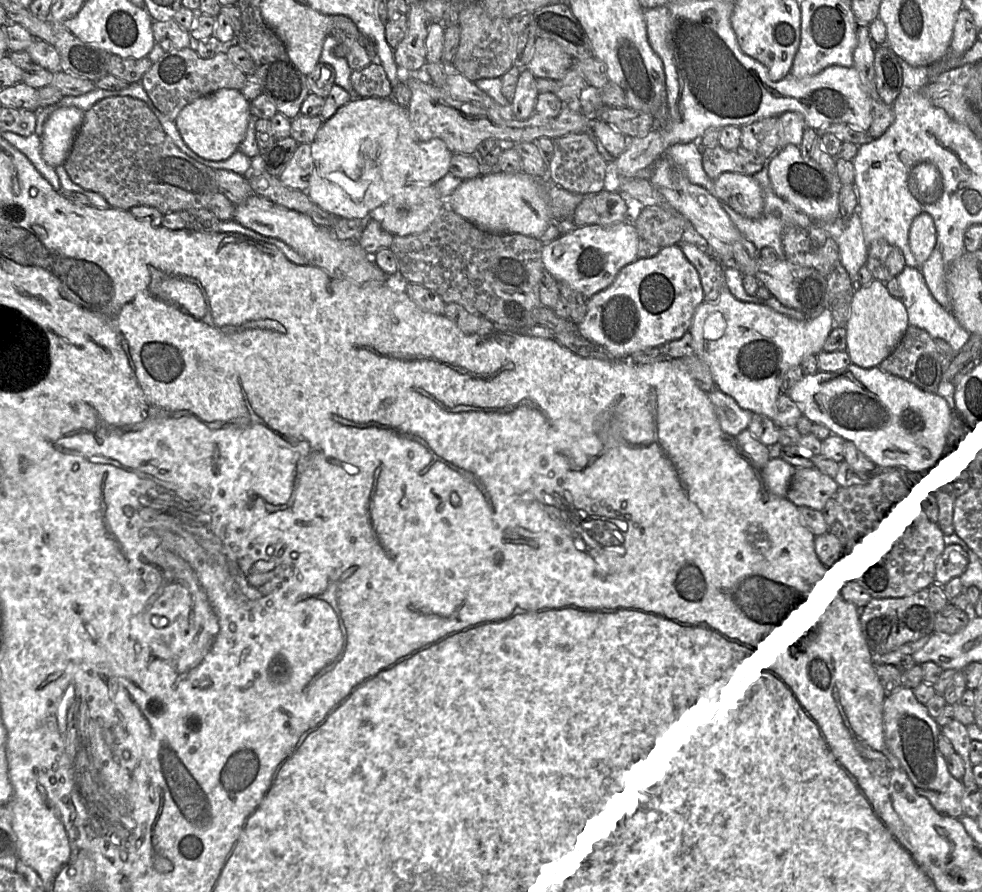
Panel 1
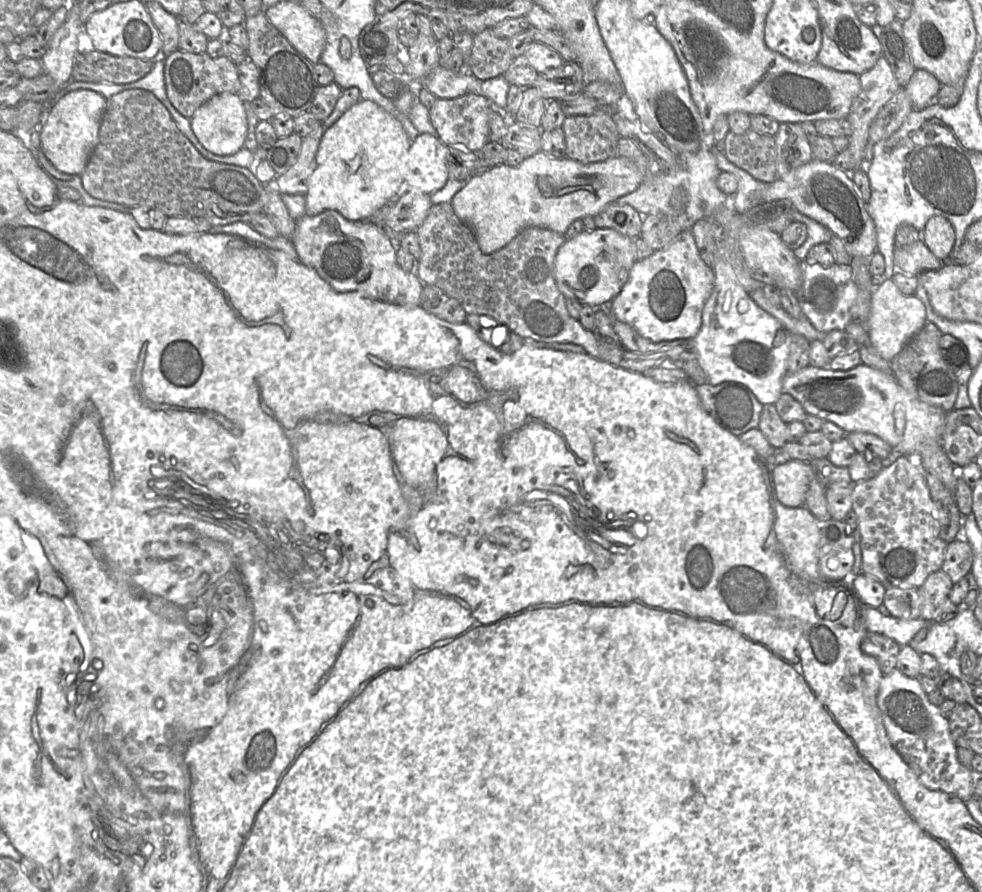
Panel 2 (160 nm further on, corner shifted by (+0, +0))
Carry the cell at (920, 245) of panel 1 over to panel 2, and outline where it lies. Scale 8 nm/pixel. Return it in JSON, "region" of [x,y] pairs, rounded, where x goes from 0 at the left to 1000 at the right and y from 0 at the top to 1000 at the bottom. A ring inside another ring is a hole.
{"region":[[[950,242],[944,248],[938,268],[955,290],[962,293],[971,280],[973,258],[963,244]]]}

